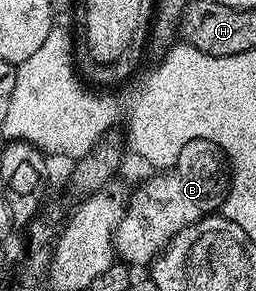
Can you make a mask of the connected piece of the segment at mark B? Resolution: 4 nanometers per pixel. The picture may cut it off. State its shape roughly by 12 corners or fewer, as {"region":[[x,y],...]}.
{"region":[[185,143],[125,203],[113,243],[162,249],[218,212],[225,159]]}

